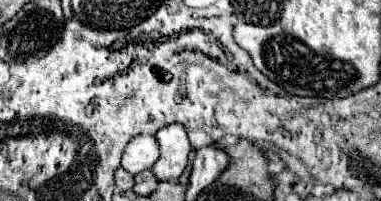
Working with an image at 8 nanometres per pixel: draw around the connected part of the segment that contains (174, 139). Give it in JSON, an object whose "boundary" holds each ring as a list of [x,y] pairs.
{"boundary":[[[169,124],[155,134],[161,156],[153,166],[153,174],[159,180],[177,180],[189,164],[191,144],[183,124]]]}

